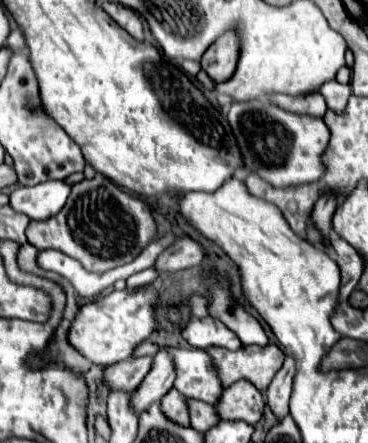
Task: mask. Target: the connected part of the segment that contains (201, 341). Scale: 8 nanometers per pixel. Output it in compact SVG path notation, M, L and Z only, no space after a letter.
M206 316L202 320L194 318L182 326L182 336L184 340L200 350L206 350L208 346L224 346L228 350L238 350L242 344L230 328L224 328L218 320L212 316Z

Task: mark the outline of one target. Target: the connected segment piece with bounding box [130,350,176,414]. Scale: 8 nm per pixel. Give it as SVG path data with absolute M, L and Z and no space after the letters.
M160 350L154 356L152 368L146 374L146 380L142 380L142 386L138 386L134 390L134 394L130 396L130 402L132 402L134 412L140 414L150 404L158 402L172 388L174 376L176 376L176 372L174 372L174 364L172 364L170 356L164 350Z

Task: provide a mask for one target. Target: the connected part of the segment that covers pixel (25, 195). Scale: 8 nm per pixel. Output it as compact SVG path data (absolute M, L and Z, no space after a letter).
M48 180L38 186L14 188L10 192L10 206L16 212L26 214L30 220L44 220L62 210L68 196L70 184L60 180Z

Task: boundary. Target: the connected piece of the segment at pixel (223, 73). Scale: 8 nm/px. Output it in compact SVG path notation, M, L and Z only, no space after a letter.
M226 32L204 52L200 64L216 84L226 82L228 78L232 78L236 70L238 50L240 50L240 44L238 44L236 32Z

